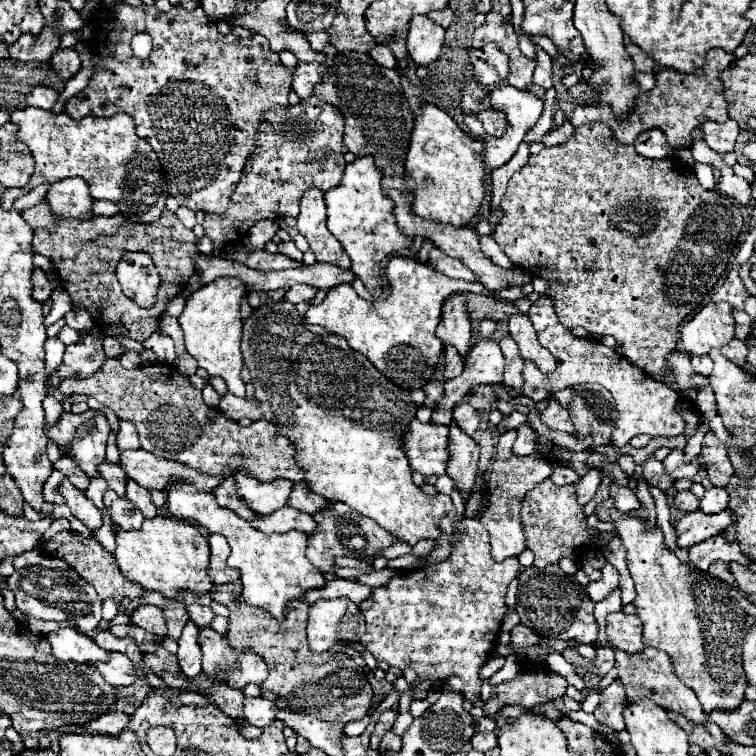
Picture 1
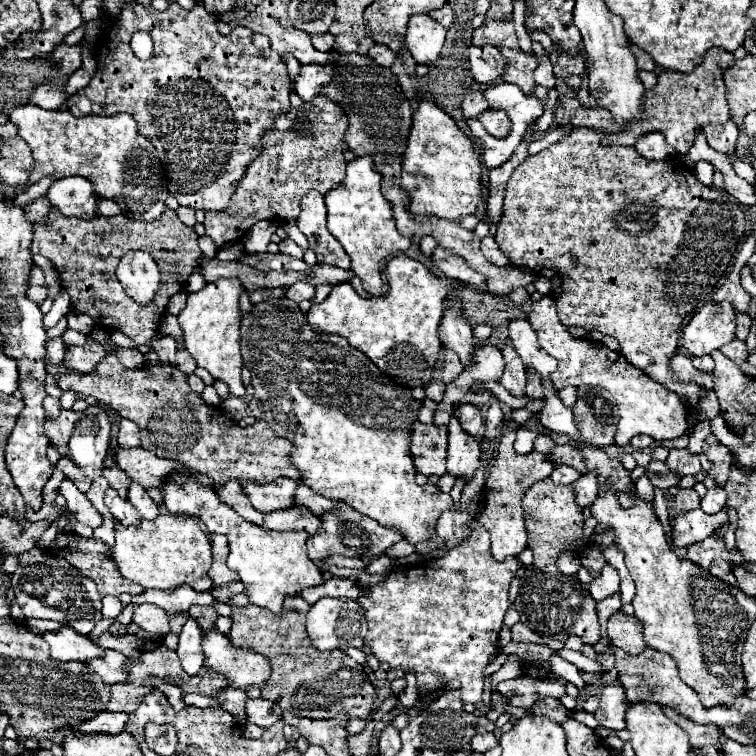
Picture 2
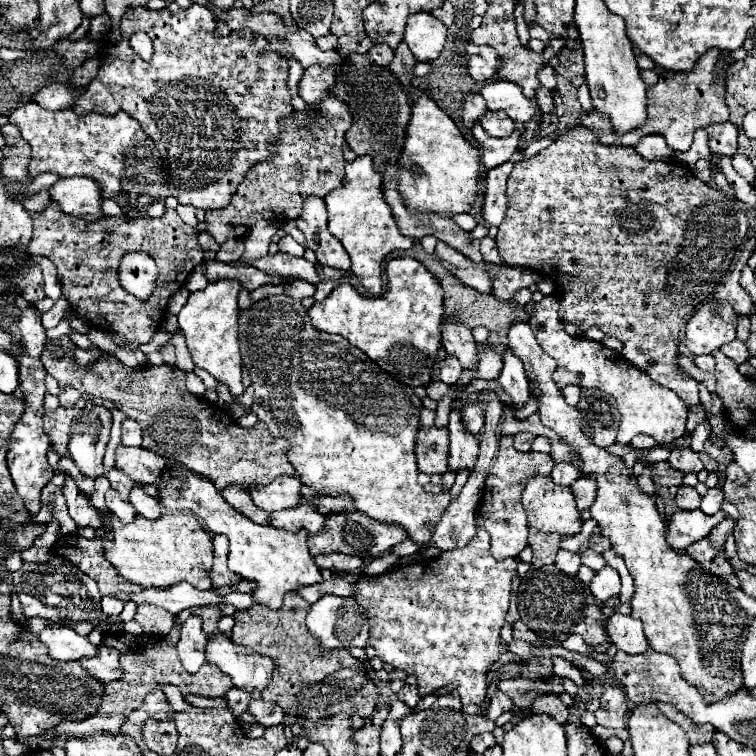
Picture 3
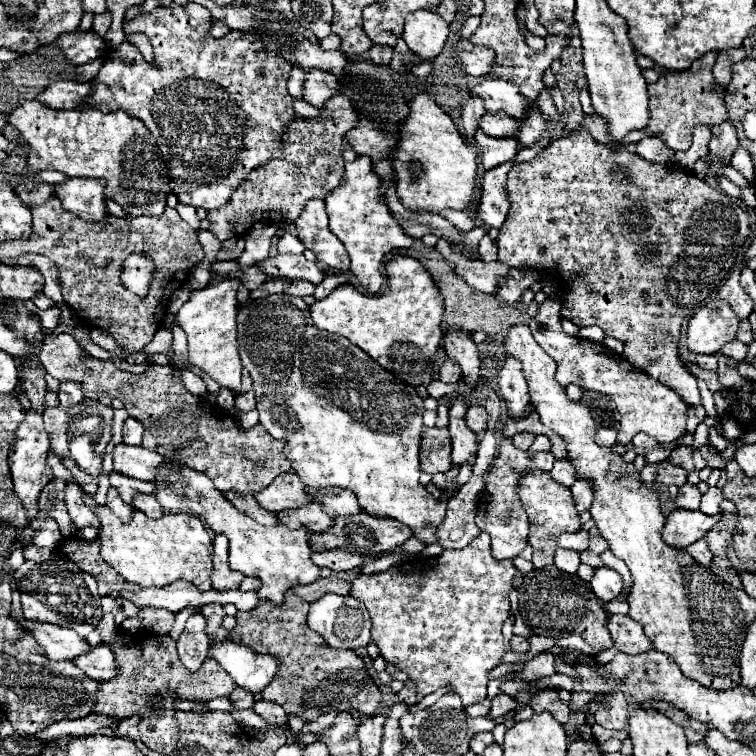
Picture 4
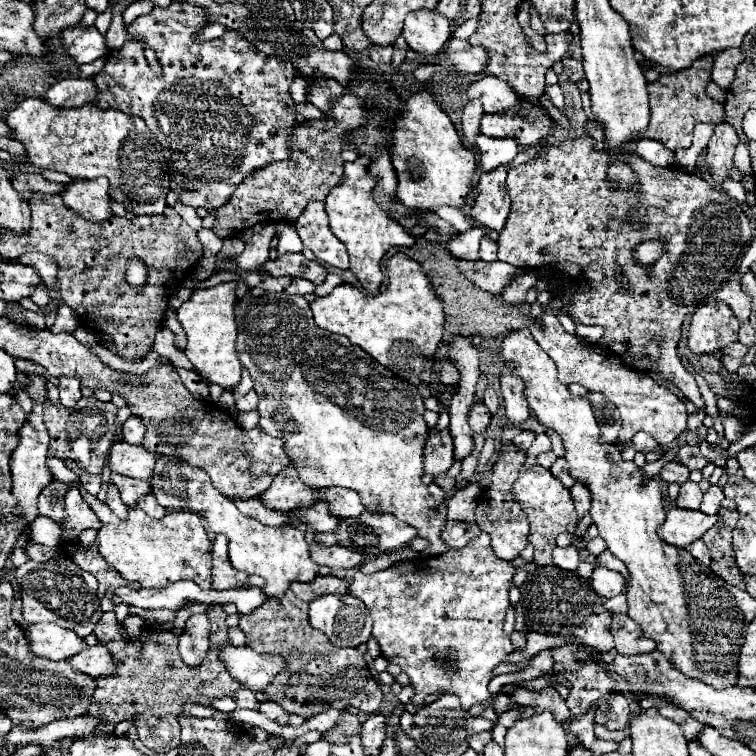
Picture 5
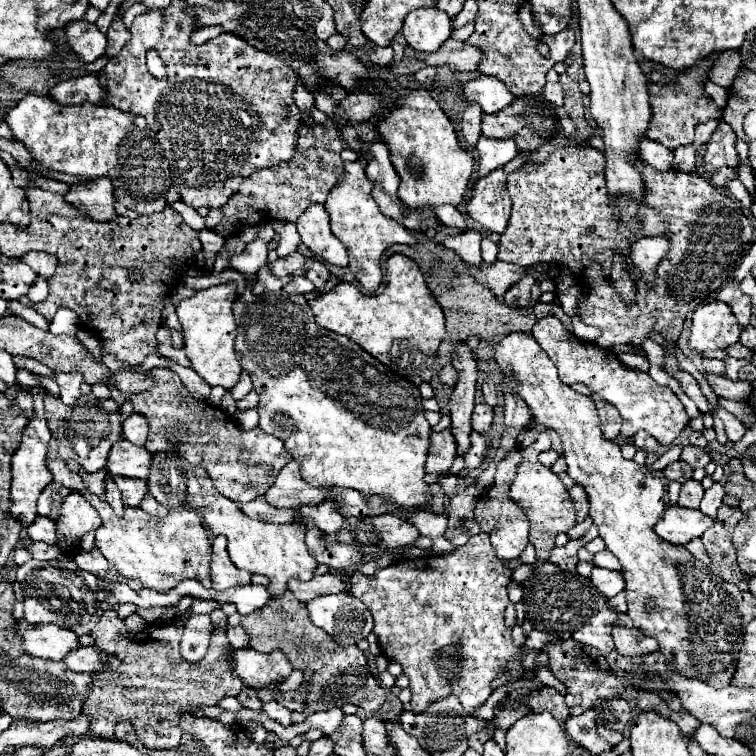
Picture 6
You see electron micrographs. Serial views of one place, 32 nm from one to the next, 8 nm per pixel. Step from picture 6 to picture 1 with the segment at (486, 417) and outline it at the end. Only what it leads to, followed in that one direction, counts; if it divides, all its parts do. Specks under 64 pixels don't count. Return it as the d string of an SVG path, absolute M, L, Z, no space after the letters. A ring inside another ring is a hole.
M460 402L456 408L454 408L454 422L462 428L462 432L466 432L468 436L472 436L478 426L480 426L480 416L478 412L468 404L468 402Z

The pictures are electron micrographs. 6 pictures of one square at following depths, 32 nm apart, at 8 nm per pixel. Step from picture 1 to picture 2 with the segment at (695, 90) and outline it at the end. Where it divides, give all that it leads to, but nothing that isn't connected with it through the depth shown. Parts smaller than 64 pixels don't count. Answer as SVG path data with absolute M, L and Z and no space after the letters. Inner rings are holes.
M710 48L706 52L706 60L694 68L694 72L690 74L682 74L682 72L674 72L674 70L664 70L658 74L658 84L652 90L646 90L644 94L644 120L640 120L640 124L632 124L632 128L624 128L624 132L620 132L620 128L616 128L616 124L612 124L612 118L608 116L608 112L604 112L604 108L578 108L575 118L571 122L573 127L581 126L604 126L608 128L608 136L612 140L612 144L618 146L634 146L636 140L646 134L646 132L654 132L660 130L666 136L666 142L680 154L688 152L694 140L694 132L700 130L704 124L708 122L728 122L728 104L724 98L726 86L722 82L722 72L732 66L734 56L726 50L720 48Z

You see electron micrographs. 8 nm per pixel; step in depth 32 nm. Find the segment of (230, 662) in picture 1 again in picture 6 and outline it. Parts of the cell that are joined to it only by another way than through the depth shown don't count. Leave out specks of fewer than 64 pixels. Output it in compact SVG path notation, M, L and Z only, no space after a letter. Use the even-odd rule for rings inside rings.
M230 648L228 660L232 662L234 674L242 680L242 684L256 690L266 688L278 676L290 676L292 672L292 666L282 652L260 654L252 648Z

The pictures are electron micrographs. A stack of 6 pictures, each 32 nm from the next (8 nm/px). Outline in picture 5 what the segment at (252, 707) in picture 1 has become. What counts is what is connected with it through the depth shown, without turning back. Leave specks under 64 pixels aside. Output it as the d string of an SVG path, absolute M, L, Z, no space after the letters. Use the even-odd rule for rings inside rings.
M270 700L260 702L260 710L258 710L258 712L262 712L266 718L270 718L270 720L282 724L282 726L288 724L288 716L290 716L290 714L288 714L286 710L282 710L282 706L276 704L276 702L270 702Z

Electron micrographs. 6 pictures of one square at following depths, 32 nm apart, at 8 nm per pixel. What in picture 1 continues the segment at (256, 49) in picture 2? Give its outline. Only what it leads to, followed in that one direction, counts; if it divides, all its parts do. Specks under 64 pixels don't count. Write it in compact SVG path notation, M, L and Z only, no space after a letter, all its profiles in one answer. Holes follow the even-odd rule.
M118 2L114 8L100 4L90 22L94 26L94 42L90 44L94 74L88 86L66 102L64 112L74 116L74 120L84 116L110 118L116 112L132 116L138 136L154 148L164 168L168 194L174 196L180 206L194 212L226 212L240 172L256 148L254 136L256 126L262 122L262 114L278 106L288 106L292 72L282 66L278 54L268 48L264 36L242 26L236 26L230 34L220 34L216 26L208 22L200 6L194 12L180 6L172 6L170 12L160 12L154 6L140 10L124 2ZM136 32L146 32L152 38L152 52L146 60L136 58L130 48L130 40Z

